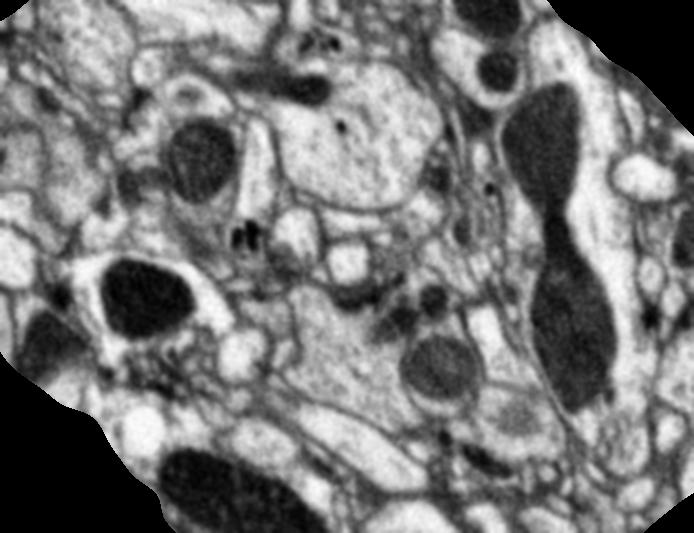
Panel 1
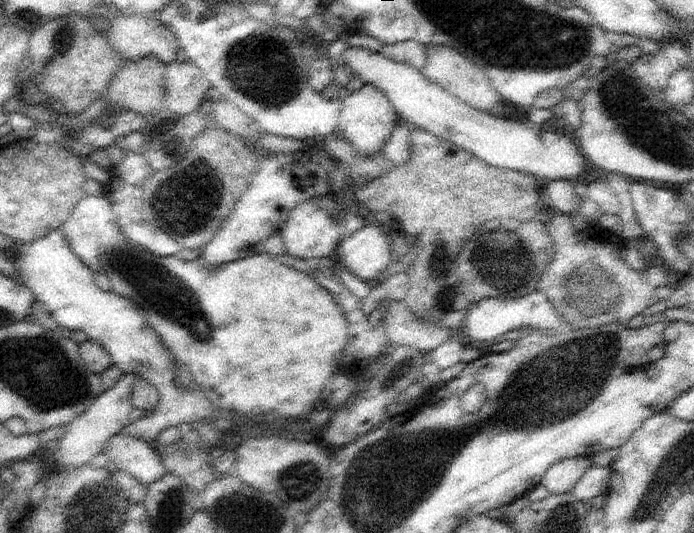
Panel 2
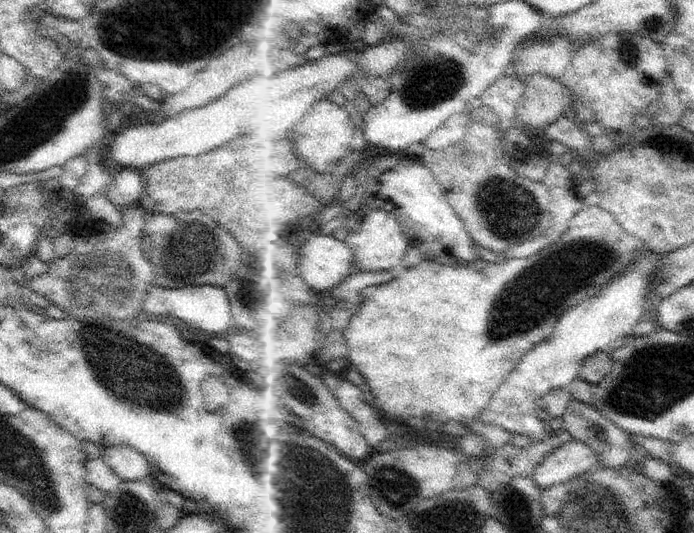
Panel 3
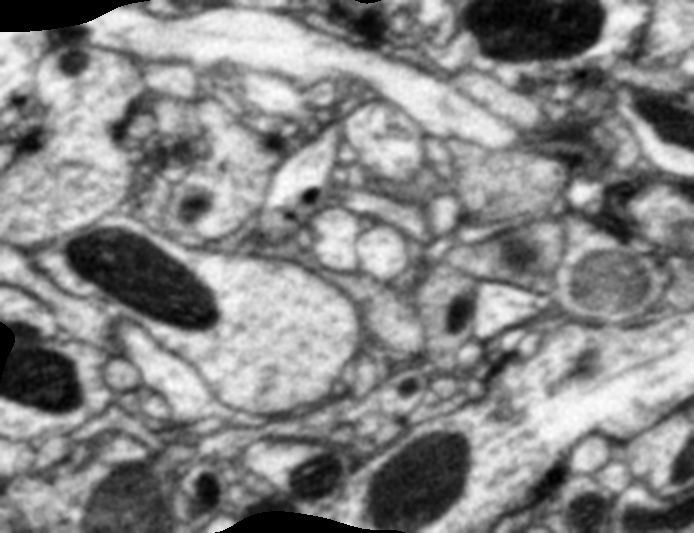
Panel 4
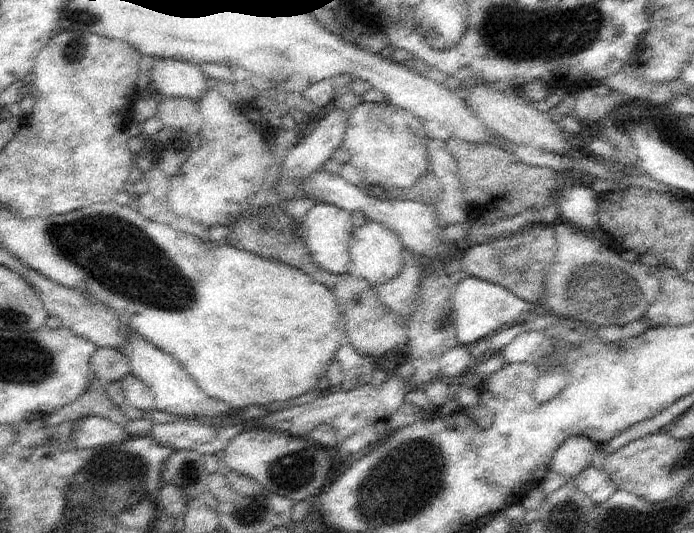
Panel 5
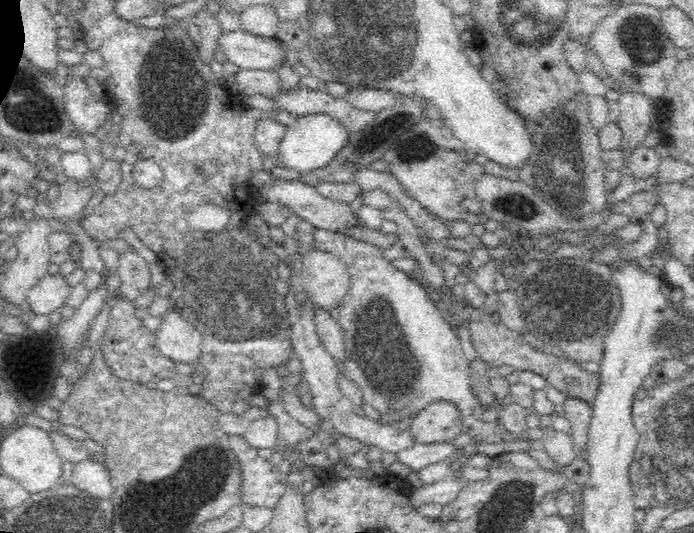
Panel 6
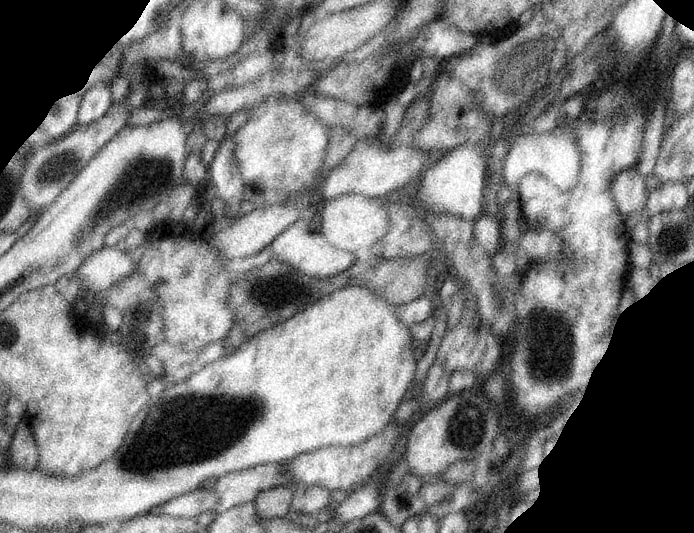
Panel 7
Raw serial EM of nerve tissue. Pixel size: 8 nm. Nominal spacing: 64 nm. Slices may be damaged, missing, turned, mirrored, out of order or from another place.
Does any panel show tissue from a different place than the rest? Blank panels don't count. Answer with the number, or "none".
6

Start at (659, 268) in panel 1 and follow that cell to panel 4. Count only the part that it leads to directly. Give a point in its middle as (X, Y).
(592, 454)

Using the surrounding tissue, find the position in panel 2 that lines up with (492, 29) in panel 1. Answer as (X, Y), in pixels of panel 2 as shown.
(267, 510)

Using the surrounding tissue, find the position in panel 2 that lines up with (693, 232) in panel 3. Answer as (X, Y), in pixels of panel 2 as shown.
(0, 223)

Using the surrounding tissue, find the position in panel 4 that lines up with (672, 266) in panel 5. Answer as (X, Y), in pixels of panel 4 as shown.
(683, 254)

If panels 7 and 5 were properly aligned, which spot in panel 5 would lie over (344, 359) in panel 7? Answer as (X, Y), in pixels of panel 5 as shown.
(268, 331)

